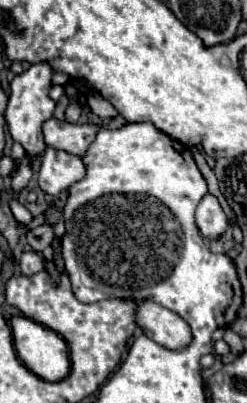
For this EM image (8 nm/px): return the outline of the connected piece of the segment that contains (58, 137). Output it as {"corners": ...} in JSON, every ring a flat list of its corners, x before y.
{"corners":[[121,115,115,117,107,125,66,123,52,117,44,123,44,141,46,141,46,147,54,147,70,155,84,157,90,143,96,137,96,131,101,128,117,129,126,123,127,121]]}

